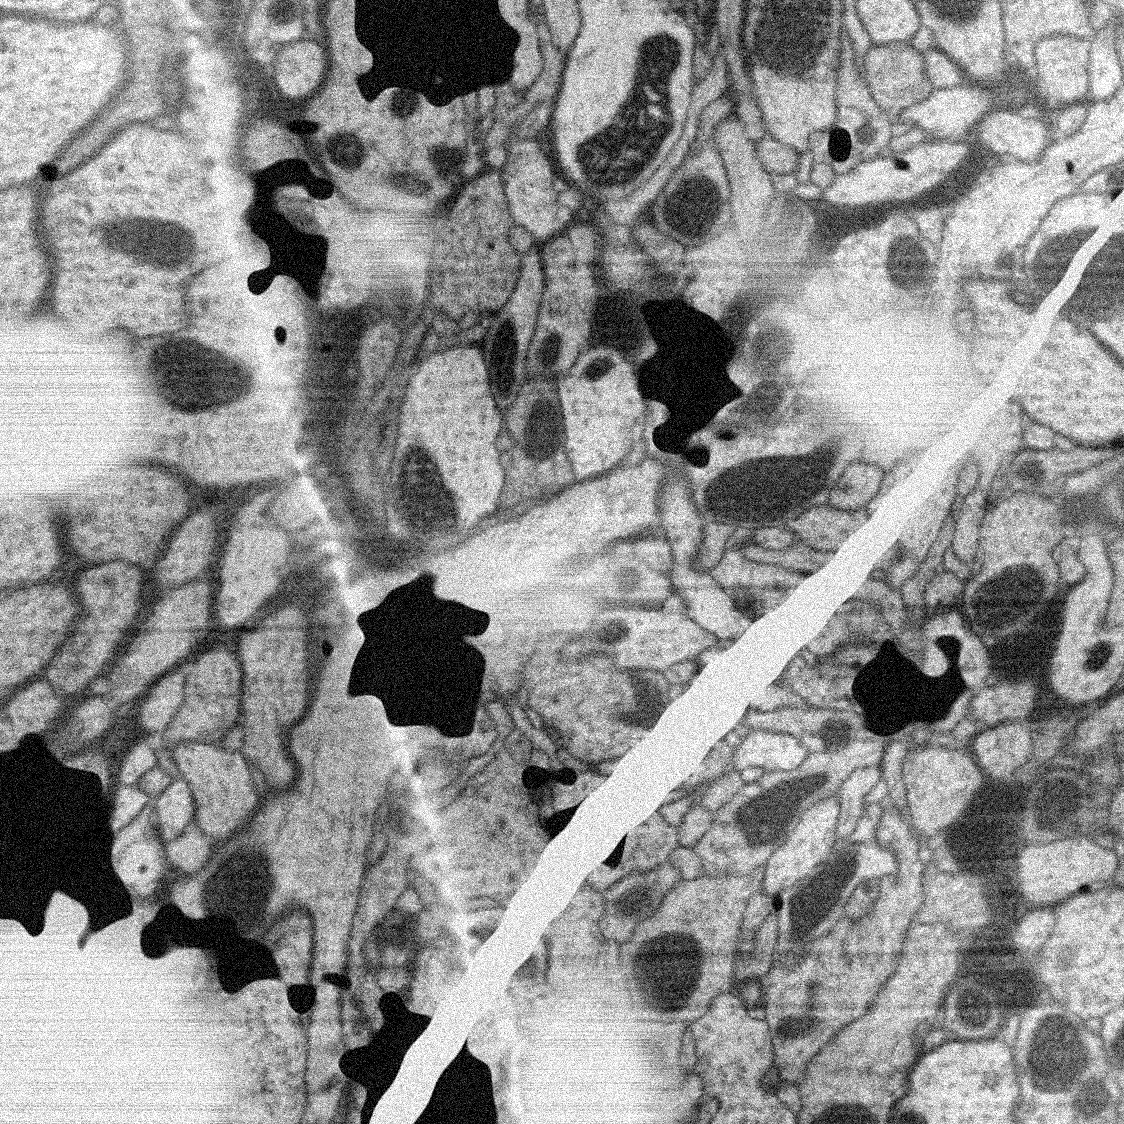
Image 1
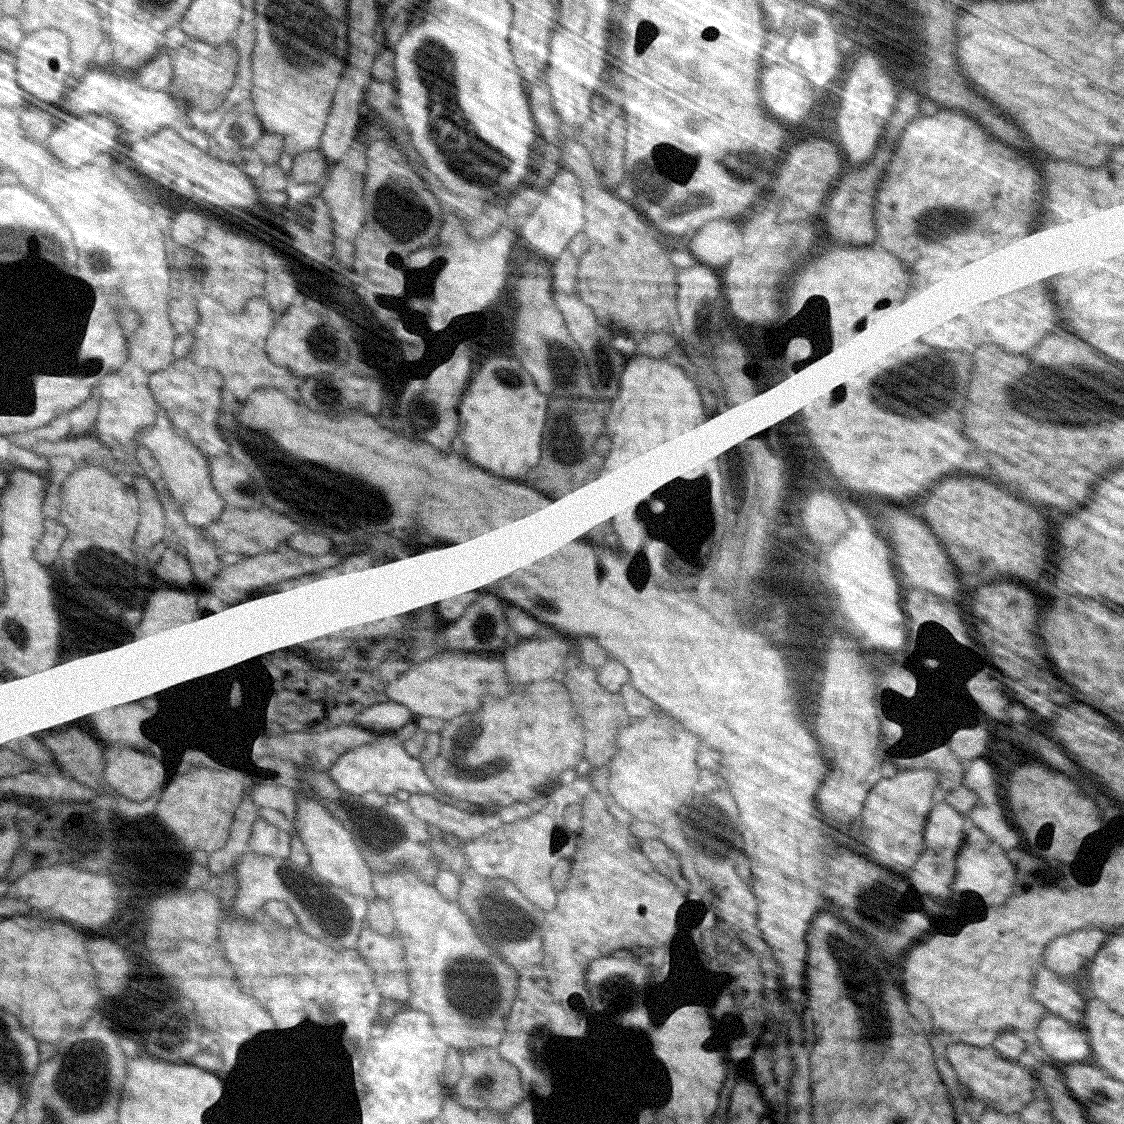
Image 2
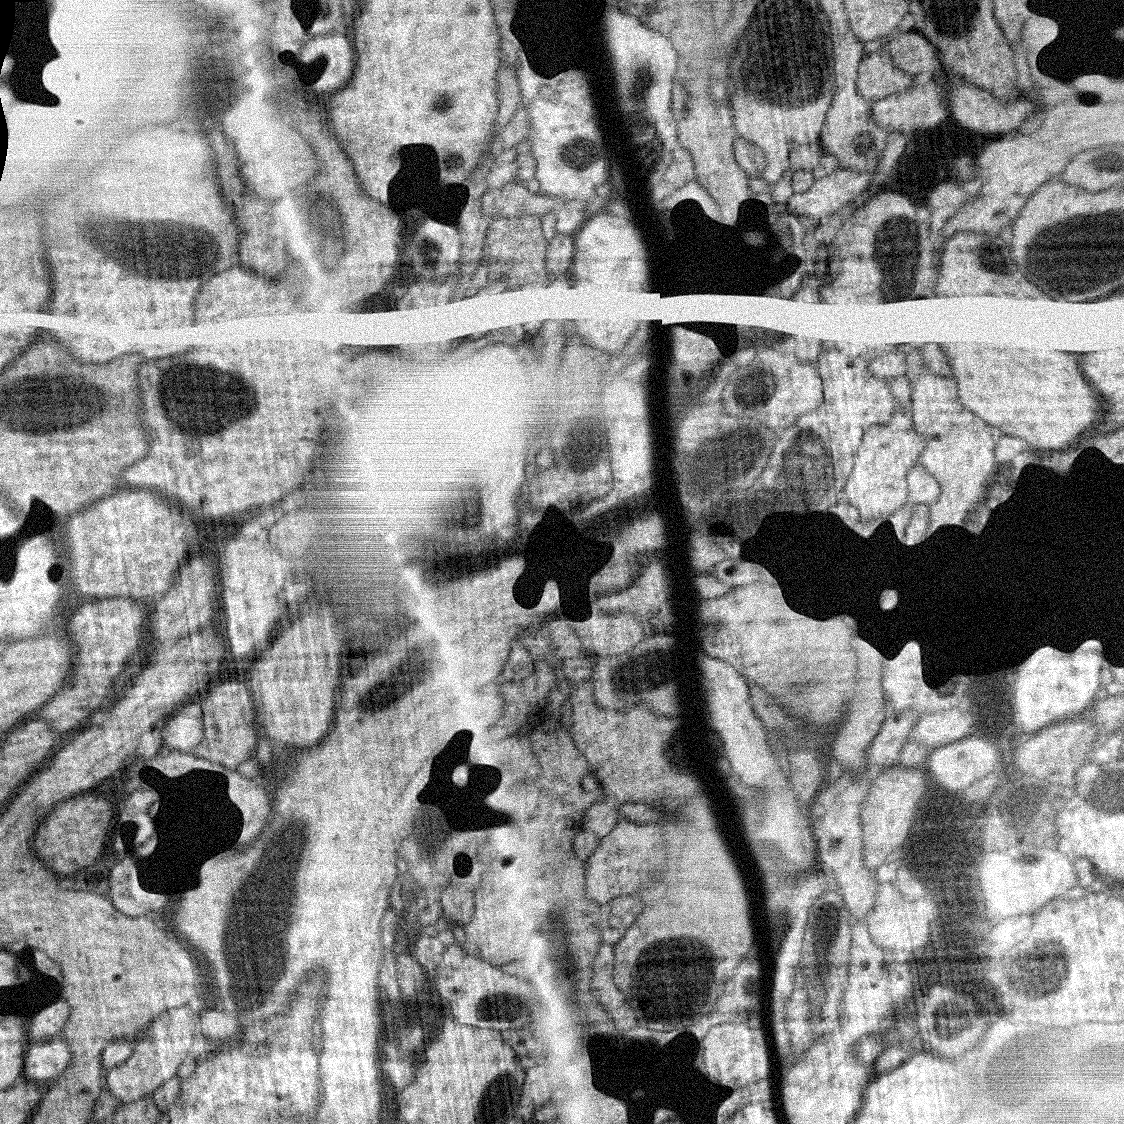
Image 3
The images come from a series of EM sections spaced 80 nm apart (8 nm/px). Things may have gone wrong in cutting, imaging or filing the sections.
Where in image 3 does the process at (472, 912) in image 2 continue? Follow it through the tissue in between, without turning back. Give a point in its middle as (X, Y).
(618, 915)

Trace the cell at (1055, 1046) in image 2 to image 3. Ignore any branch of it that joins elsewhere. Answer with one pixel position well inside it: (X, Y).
(49, 1062)

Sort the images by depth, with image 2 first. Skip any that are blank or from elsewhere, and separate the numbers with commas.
2, 1, 3

